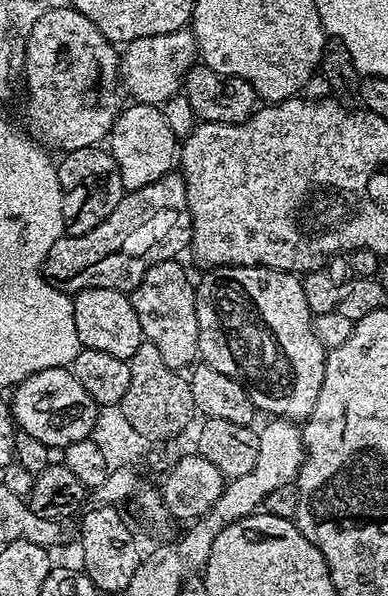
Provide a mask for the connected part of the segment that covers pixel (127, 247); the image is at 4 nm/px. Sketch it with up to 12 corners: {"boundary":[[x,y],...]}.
{"boundary":[[182,175],[127,192],[43,274],[68,294],[130,293],[191,243]]}

